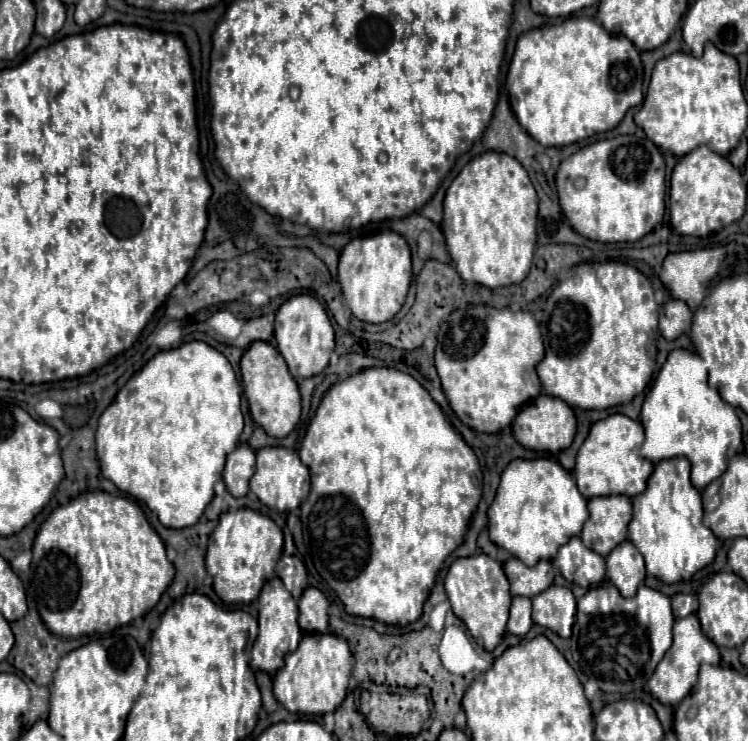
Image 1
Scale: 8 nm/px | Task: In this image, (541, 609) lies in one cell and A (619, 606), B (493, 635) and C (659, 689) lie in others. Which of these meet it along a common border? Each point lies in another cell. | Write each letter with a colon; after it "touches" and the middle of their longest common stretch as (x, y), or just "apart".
A: touches (576, 616)
B: apart
C: apart

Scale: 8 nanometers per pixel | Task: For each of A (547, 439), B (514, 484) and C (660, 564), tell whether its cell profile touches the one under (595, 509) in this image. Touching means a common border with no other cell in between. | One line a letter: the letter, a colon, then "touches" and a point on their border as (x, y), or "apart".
A: apart
B: touches (587, 518)
C: touches (630, 519)

